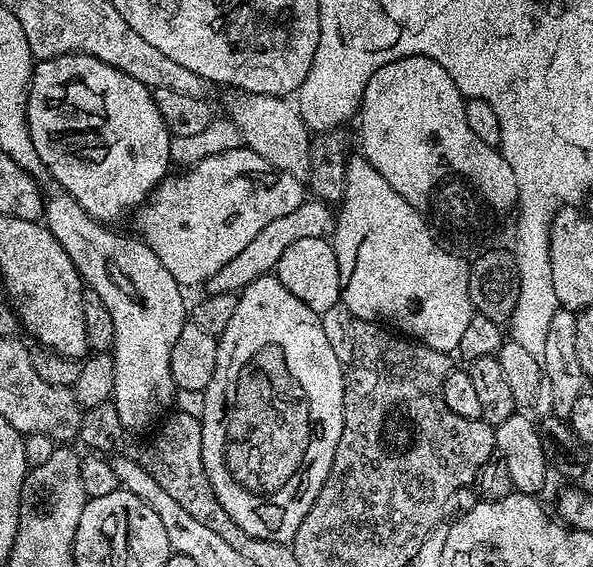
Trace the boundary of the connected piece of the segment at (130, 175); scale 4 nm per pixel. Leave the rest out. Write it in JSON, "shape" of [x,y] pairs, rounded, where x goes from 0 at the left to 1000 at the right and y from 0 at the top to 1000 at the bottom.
{"shape":[[[99,97],[89,104],[66,106],[54,120],[54,148],[47,153],[47,226],[51,228],[51,249],[57,249],[57,263],[64,263],[64,277],[71,277],[74,300],[93,321],[125,347],[125,354],[153,386],[167,393],[189,397],[194,386],[202,386],[209,377],[238,363],[255,344],[256,337],[285,307],[290,279],[287,277],[287,256],[290,238],[283,229],[273,199],[266,199],[266,185],[260,178],[256,160],[239,143],[226,143],[206,122],[192,122],[192,115],[179,115],[179,108],[165,108],[165,101],[150,97]]]}

